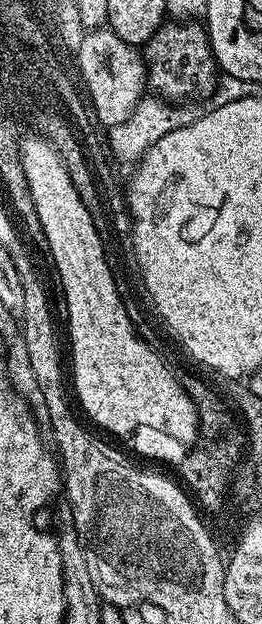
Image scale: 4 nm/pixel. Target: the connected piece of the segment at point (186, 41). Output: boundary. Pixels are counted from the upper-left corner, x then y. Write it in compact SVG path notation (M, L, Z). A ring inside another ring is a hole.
M193 19L166 20L158 26L149 41L145 42L143 46L145 84L152 96L159 97L163 101L185 103L193 99L200 89L214 84L219 73L217 61L213 58L208 32L197 24L198 22Z

